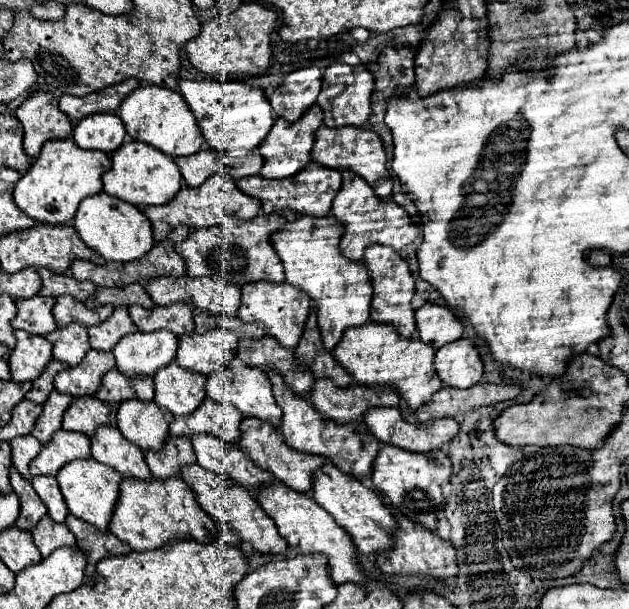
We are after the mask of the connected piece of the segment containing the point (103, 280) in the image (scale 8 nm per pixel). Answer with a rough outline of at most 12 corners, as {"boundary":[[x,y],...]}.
{"boundary":[[176,226],[166,240],[132,262],[74,260],[74,278],[96,286],[144,286],[150,278],[182,276],[184,260],[174,244],[188,226]]}

